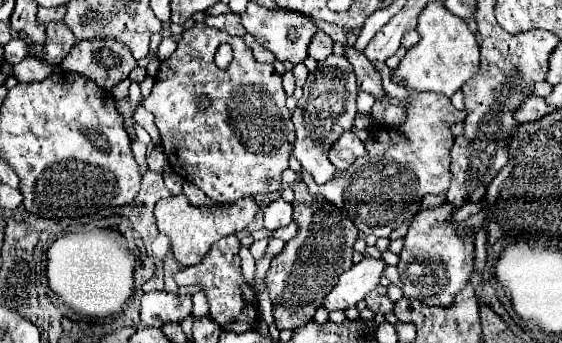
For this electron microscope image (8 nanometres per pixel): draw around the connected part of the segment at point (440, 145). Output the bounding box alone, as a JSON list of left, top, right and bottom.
[302,91,466,237]

